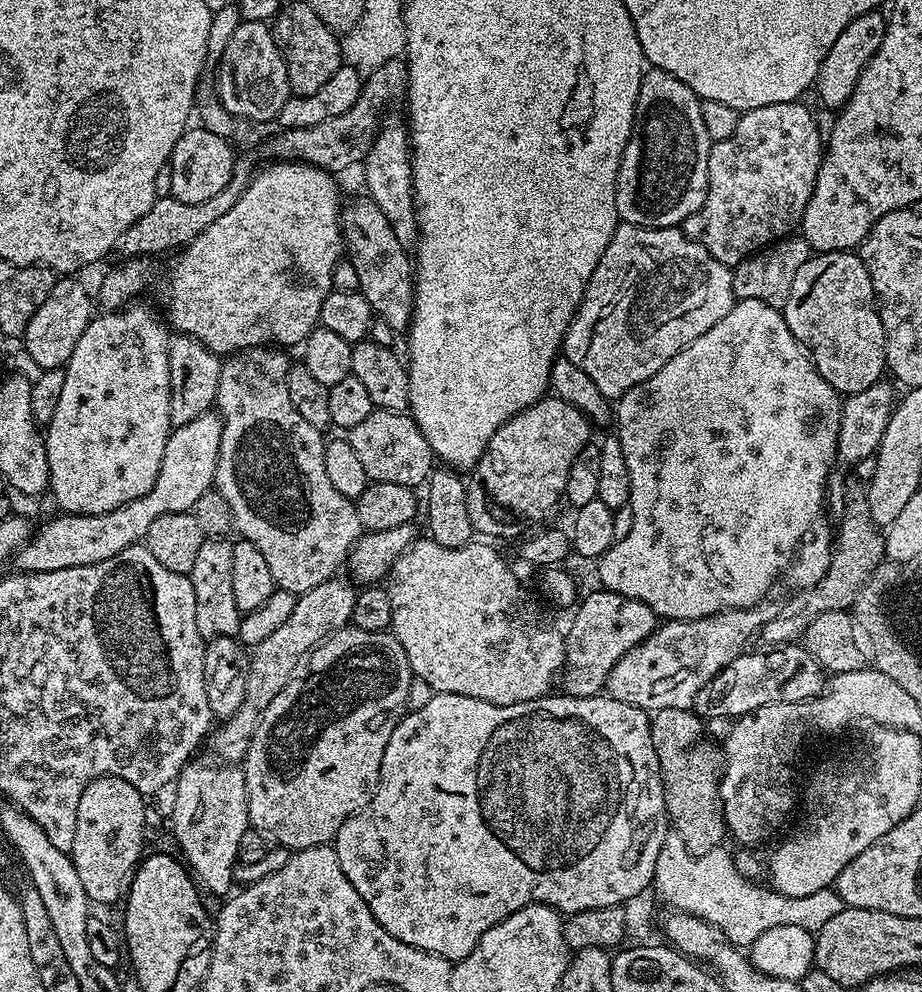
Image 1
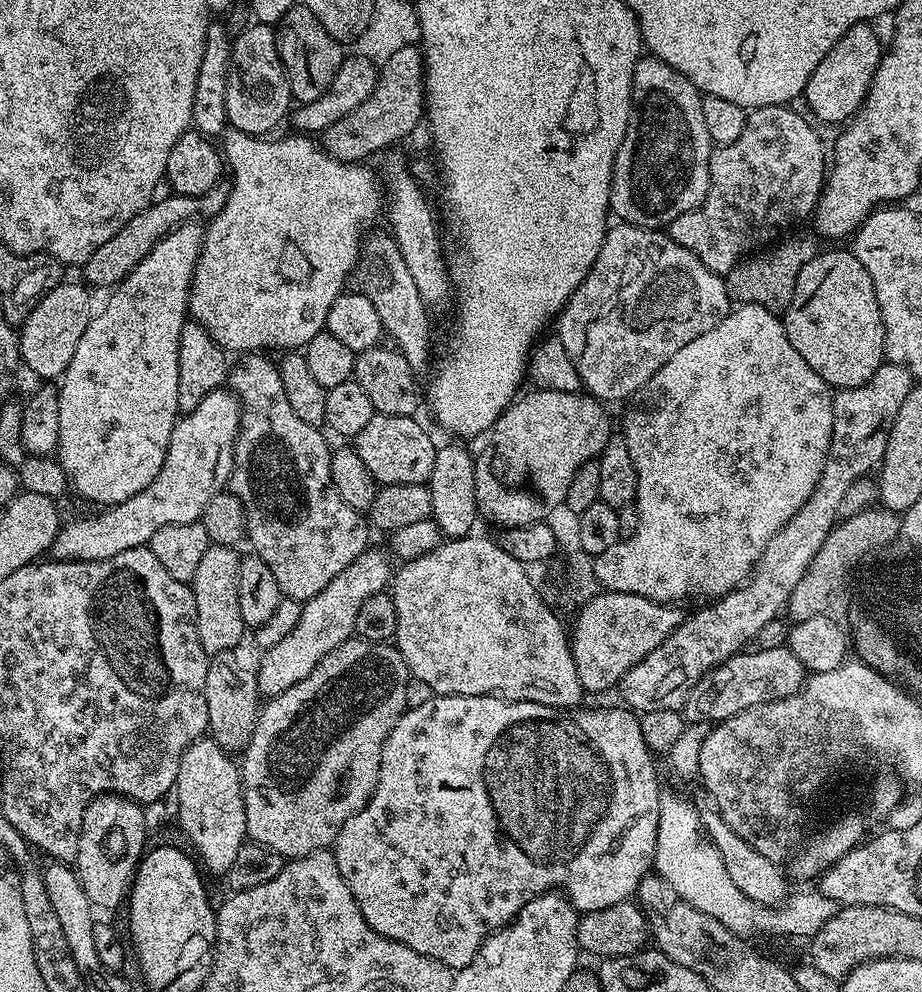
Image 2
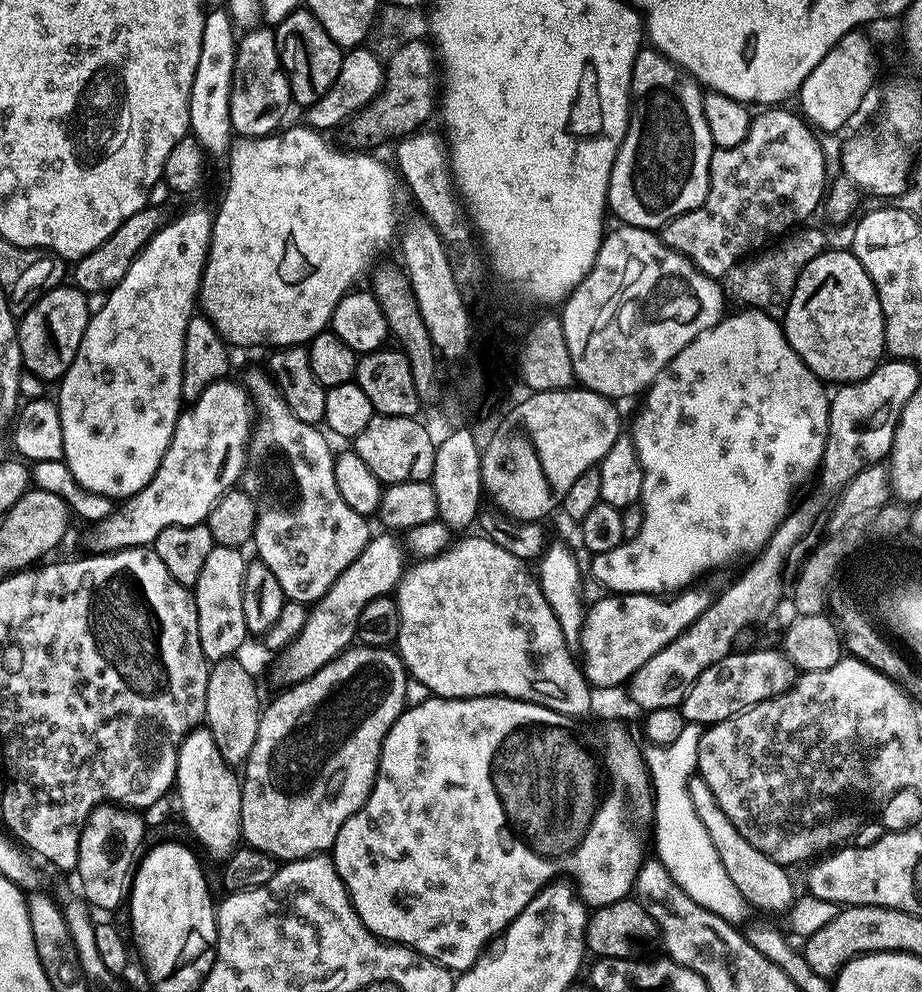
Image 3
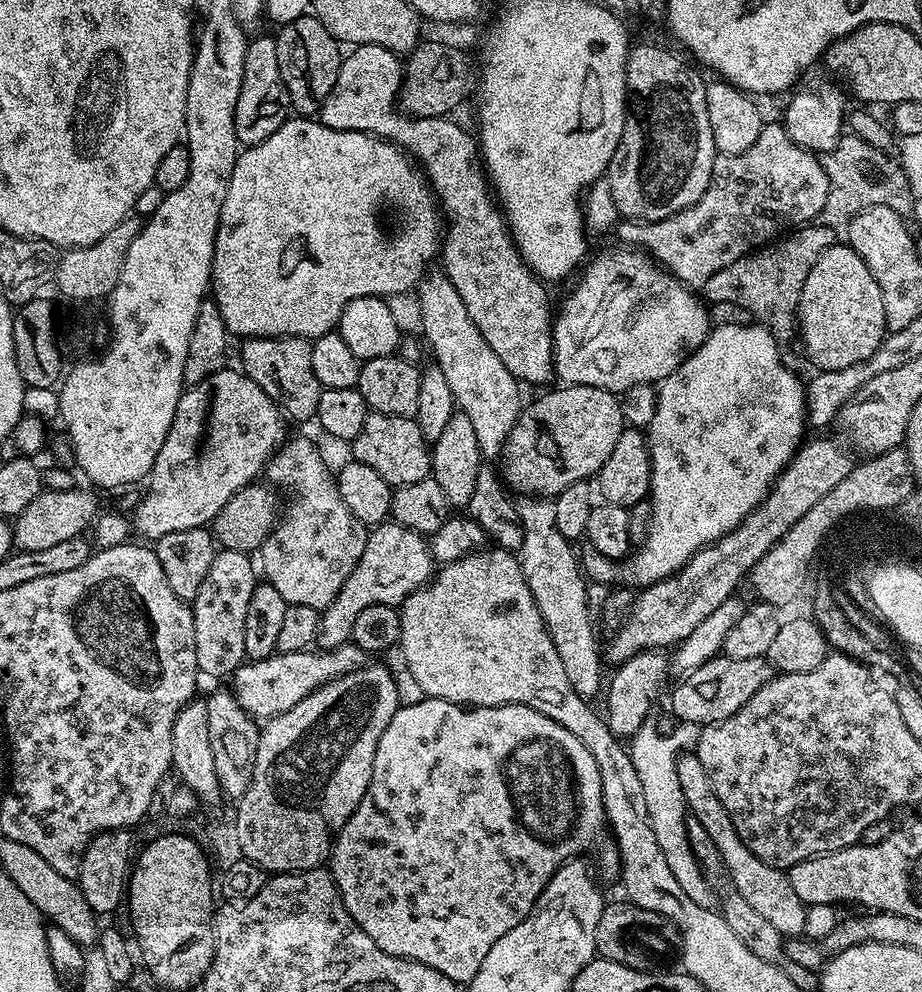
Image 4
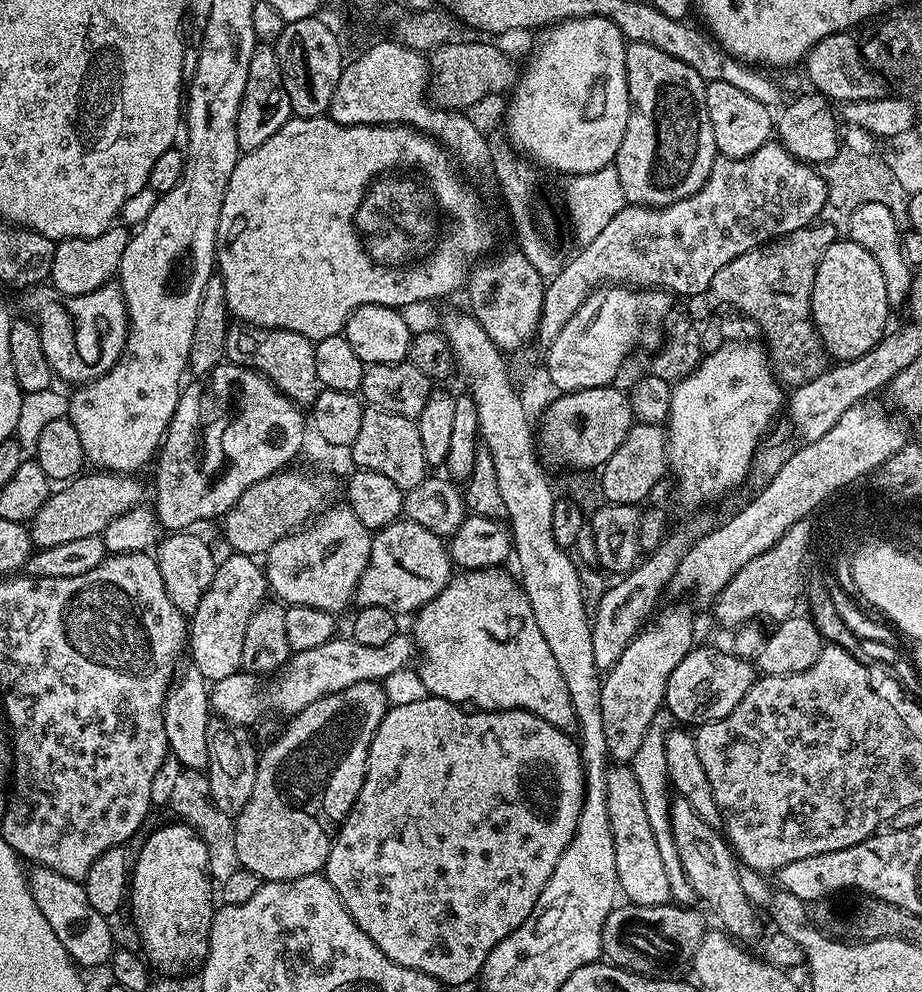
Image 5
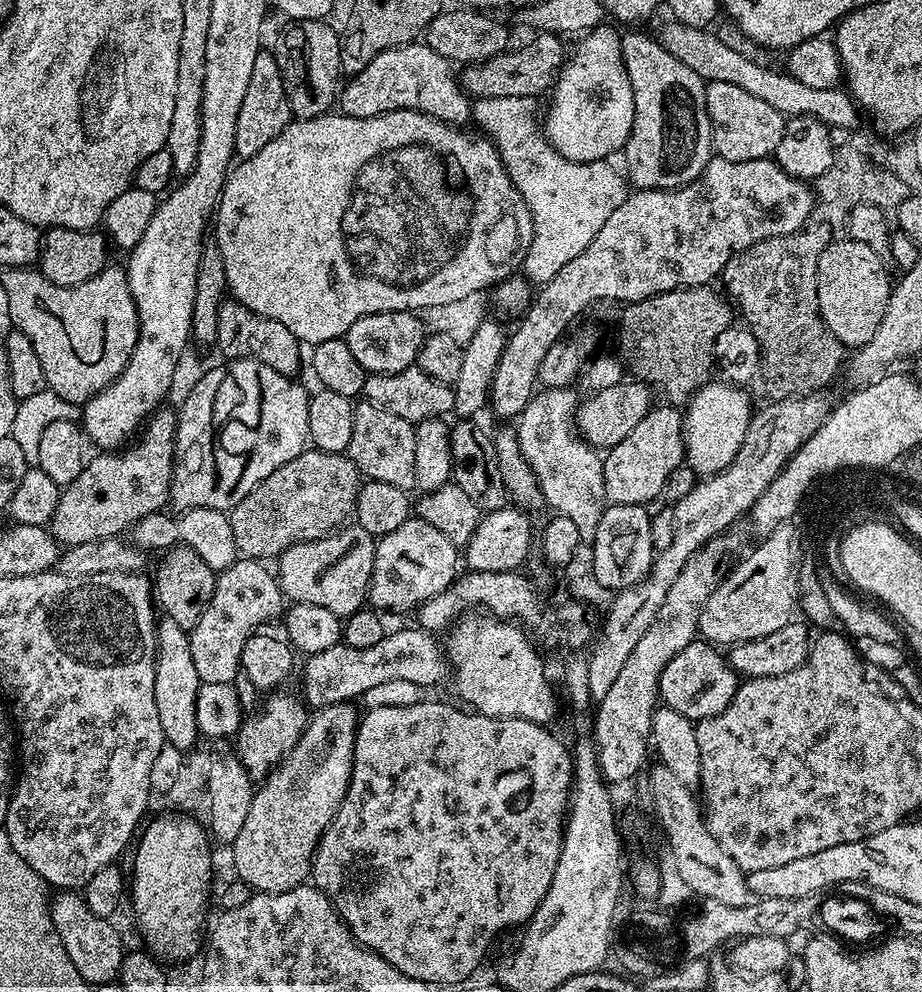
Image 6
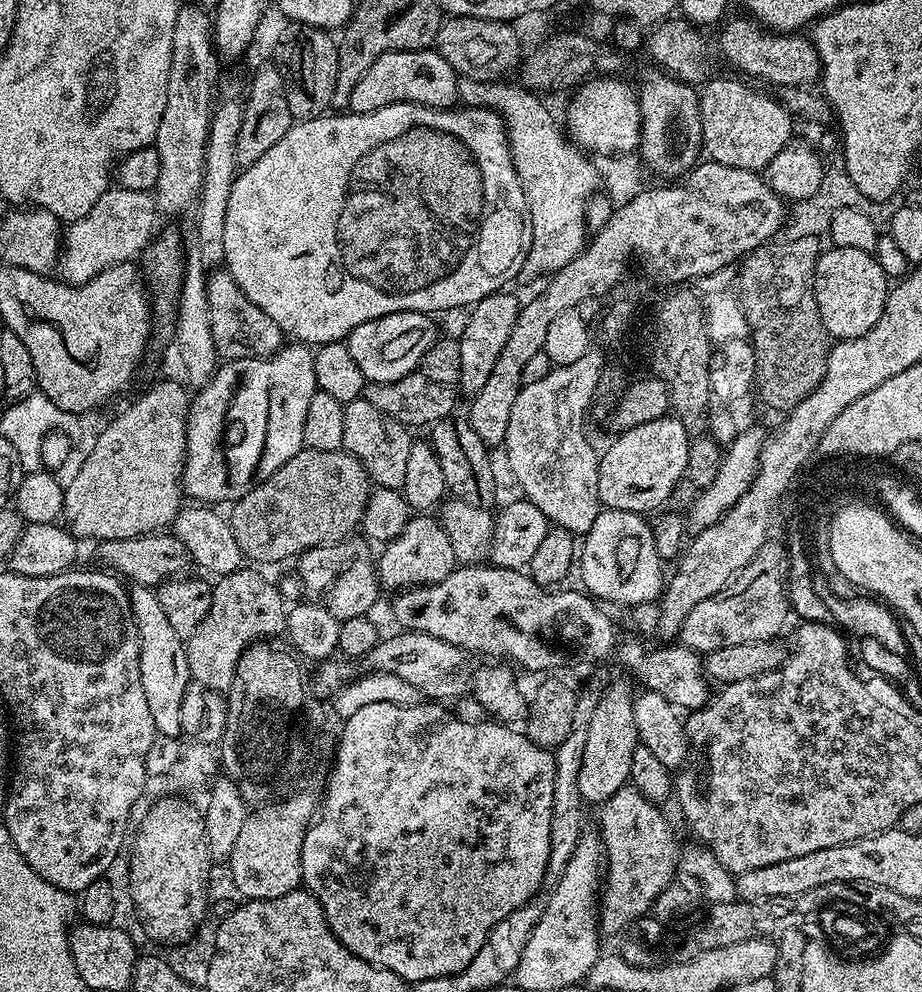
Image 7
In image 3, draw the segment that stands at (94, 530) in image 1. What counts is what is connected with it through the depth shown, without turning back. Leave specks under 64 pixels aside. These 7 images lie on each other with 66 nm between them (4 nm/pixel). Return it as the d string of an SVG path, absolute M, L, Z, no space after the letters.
M232 378L216 380L198 399L191 401L181 411L170 438L170 446L150 482L138 494L117 503L113 512L96 528L97 553L119 552L121 548L143 548L155 545L158 534L170 526L194 526L205 523L216 503L226 492L233 491L243 477L244 465L248 462L250 437L254 431L254 405L251 395L243 383L235 384Z

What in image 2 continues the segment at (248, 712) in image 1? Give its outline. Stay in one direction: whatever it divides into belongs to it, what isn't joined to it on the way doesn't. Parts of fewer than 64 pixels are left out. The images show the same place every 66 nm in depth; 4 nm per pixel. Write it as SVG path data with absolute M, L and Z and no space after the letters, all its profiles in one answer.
M366 550L354 558L354 562L350 562L342 574L334 574L334 578L330 578L330 582L326 582L326 586L322 586L314 598L303 601L298 626L294 626L294 630L290 630L282 642L263 649L261 656L264 657L260 665L254 668L256 689L261 697L271 698L290 690L290 686L302 682L302 678L306 678L306 674L310 674L310 670L314 670L314 666L318 666L318 662L330 654L330 650L353 639L354 622L358 619L358 609L362 607L362 602L366 602L370 594L385 591L394 575L394 564L389 553L372 551Z

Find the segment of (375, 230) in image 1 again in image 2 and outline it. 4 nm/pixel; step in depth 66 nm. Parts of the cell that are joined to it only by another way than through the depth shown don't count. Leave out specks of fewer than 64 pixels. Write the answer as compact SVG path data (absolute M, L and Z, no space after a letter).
M387 231L380 232L377 236L372 236L363 241L362 251L358 261L358 276L360 272L360 284L359 287L362 289L364 296L370 298L370 302L374 302L374 310L378 310L378 318L382 318L382 326L387 334L393 335L397 343L397 349L406 358L406 362L410 362L410 370L414 370L414 374L420 378L429 371L430 360L428 364L428 312L429 309L426 307L424 300L418 294L418 286L414 286L414 274L410 274L410 270L406 270L406 258L402 258L402 250L398 250L396 245L396 239L393 238Z

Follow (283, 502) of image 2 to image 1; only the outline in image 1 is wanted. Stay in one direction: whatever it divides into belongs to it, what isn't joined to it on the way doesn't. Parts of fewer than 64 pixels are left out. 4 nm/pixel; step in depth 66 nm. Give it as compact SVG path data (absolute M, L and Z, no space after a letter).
M276 346L244 348L221 363L215 407L224 425L214 488L230 506L235 531L262 550L275 587L299 594L314 590L318 582L331 580L339 573L336 571L347 561L362 529L355 503L338 494L326 475L326 440L320 437L321 429L310 426L290 402L290 390L286 390L290 359L284 352Z

